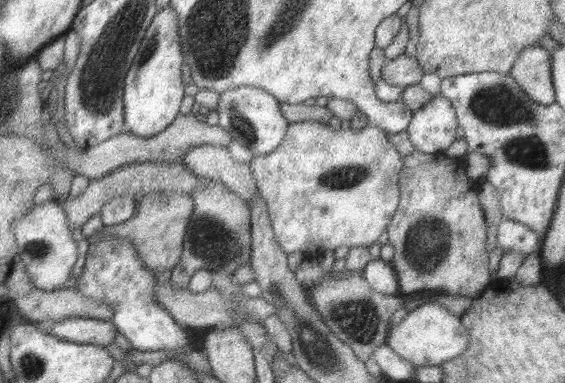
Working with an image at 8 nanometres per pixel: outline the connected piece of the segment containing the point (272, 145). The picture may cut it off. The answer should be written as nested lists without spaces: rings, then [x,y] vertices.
[[[244,86],[221,94],[216,110],[219,112],[219,125],[233,133],[234,140],[249,145],[255,156],[271,154],[280,148],[292,124],[285,116],[281,100],[261,87]]]

